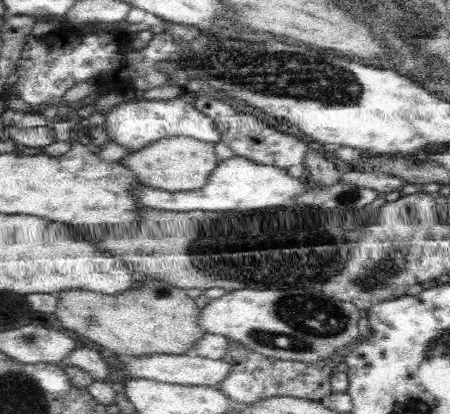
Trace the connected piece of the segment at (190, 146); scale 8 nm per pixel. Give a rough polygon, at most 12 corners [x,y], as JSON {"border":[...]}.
{"border":[[170,135],[118,163],[140,184],[196,191],[218,164],[214,144]]}

